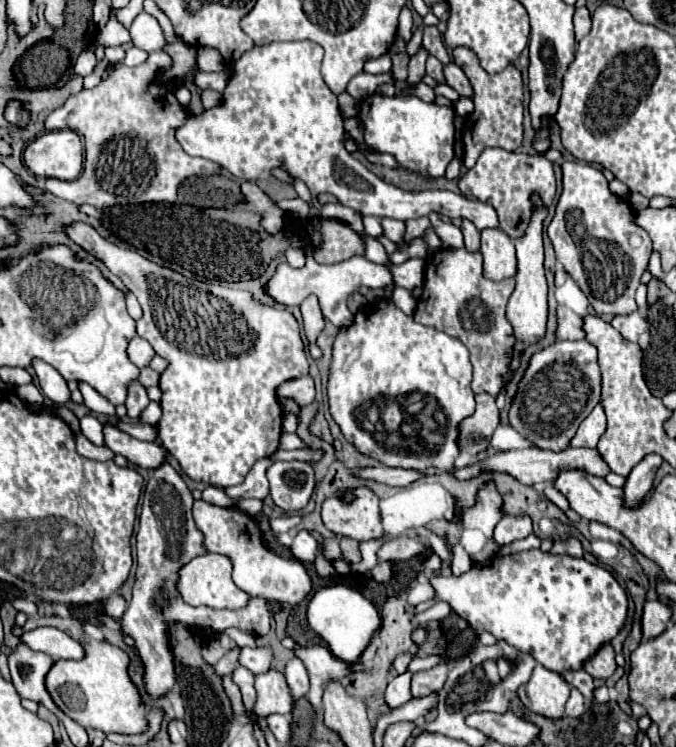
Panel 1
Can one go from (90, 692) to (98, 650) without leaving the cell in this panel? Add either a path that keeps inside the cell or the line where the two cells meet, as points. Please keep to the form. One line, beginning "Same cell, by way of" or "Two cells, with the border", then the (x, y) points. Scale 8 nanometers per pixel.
Same cell, by way of (95, 671)

